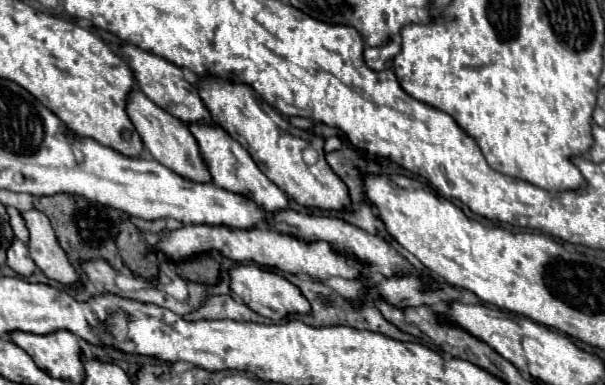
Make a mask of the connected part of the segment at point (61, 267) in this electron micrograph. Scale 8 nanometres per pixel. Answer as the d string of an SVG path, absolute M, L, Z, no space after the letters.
M36 209L26 211L22 215L24 215L24 219L28 223L28 231L30 231L28 251L34 259L34 263L42 269L42 273L50 279L56 279L64 287L82 289L80 275L76 273L74 265L70 263L68 253L62 249L56 233L50 225L50 219Z

